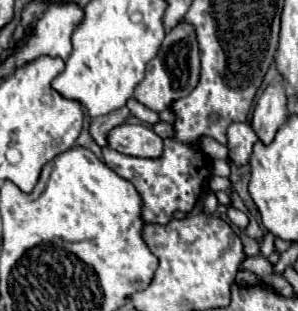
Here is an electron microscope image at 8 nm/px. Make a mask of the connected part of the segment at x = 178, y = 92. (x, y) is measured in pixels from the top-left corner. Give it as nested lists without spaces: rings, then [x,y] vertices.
[[[177,23],[163,39],[163,45],[147,65],[145,79],[135,87],[133,97],[153,111],[165,111],[177,97],[189,95],[199,81],[199,45],[195,37],[195,27],[191,23]]]

